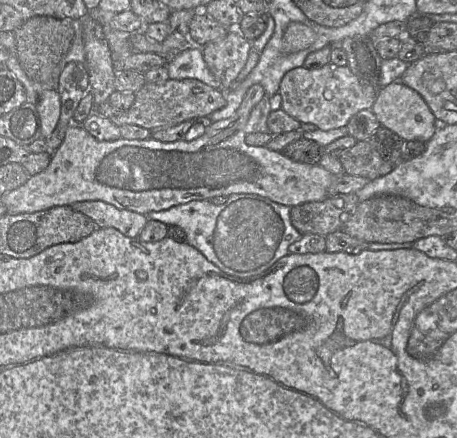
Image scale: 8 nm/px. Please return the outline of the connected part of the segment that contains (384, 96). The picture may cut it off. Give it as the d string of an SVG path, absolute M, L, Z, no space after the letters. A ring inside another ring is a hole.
M400 81L381 87L371 110L381 126L390 129L405 141L418 140L426 143L437 127L437 119L421 95Z

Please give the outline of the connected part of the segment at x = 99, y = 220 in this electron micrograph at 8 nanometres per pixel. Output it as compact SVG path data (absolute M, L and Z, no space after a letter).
M82 201L76 202L70 206L73 210L78 211L91 218L100 228L114 228L127 237L137 238L145 227L148 218L146 215L133 212L117 207L103 201Z

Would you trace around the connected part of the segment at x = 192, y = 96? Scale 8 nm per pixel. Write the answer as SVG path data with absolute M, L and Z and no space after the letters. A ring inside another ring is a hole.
M186 78L168 79L165 82L147 82L135 92L135 101L127 110L119 110L109 102L100 105L94 103L94 113L108 118L118 127L126 124L138 125L145 129L172 127L194 118L206 118L226 105L226 93L215 89L200 80Z

